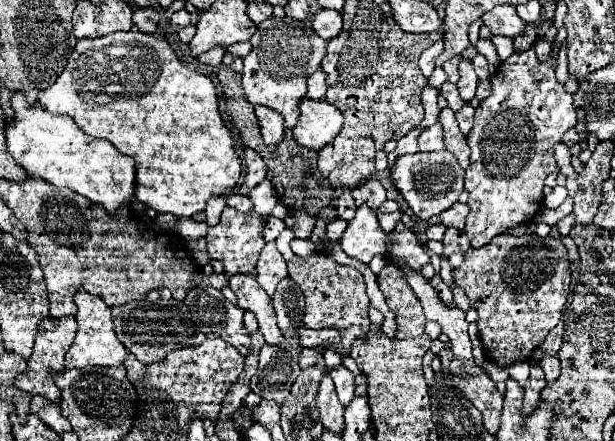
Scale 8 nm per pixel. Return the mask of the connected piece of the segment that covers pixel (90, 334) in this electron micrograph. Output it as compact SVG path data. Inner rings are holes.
M79 289L79 293L75 293L73 301L79 309L77 315L75 315L77 317L77 335L75 335L73 345L67 349L65 367L73 369L73 367L89 367L89 365L99 365L99 367L119 367L119 365L123 365L127 349L115 337L111 309L103 303L101 297L87 295L83 289Z

